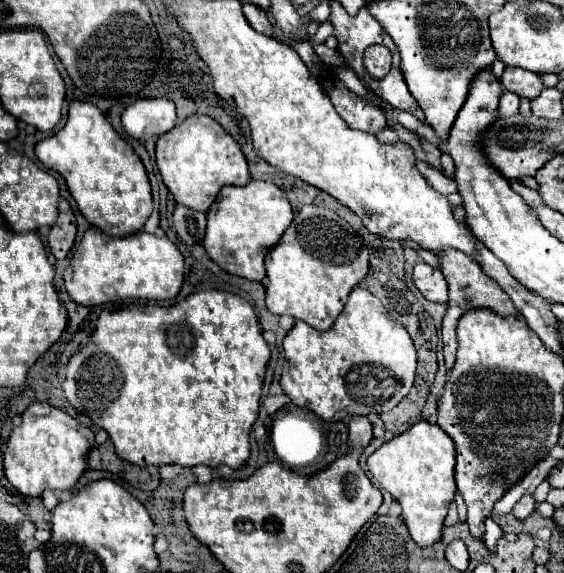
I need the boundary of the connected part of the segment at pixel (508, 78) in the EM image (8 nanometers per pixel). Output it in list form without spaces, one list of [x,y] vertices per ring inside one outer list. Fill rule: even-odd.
[[[508,66],[504,70],[502,84],[504,84],[506,90],[510,90],[510,92],[514,92],[518,96],[530,98],[530,100],[536,98],[540,94],[540,90],[544,88],[538,74],[522,70],[522,68],[512,68],[512,66]]]

